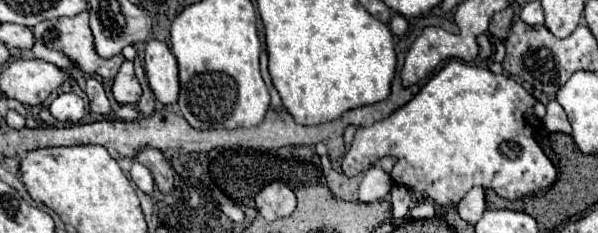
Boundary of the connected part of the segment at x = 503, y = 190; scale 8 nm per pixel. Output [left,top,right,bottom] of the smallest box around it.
[341,60,557,206]

